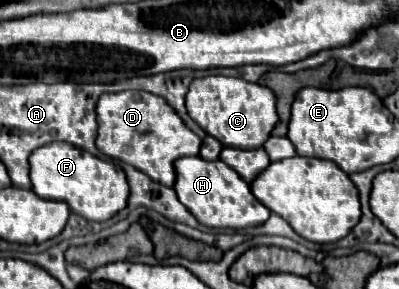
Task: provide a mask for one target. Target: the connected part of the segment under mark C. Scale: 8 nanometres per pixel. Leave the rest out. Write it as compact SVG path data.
M208 75L194 79L186 95L188 115L212 137L216 137L224 147L256 149L270 137L274 125L278 123L276 95L268 87L258 83L248 83L240 77Z

